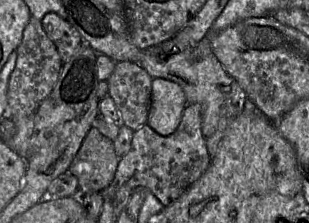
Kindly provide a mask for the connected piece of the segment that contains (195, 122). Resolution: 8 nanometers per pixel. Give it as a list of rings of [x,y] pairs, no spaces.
[[[191,103],[185,106],[181,121],[171,135],[159,135],[147,124],[135,130],[130,149],[119,158],[112,182],[99,192],[102,198],[112,201],[122,189],[148,189],[164,207],[177,200],[203,175],[211,162],[202,134],[202,118],[202,105]]]

